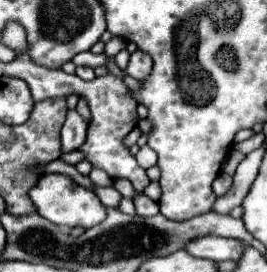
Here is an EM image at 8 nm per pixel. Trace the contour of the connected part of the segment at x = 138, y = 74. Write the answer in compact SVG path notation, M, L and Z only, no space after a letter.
M136 50L132 56L130 56L130 62L128 62L128 68L126 72L136 78L136 80L146 80L152 72L152 58L146 54L146 52L140 52Z

